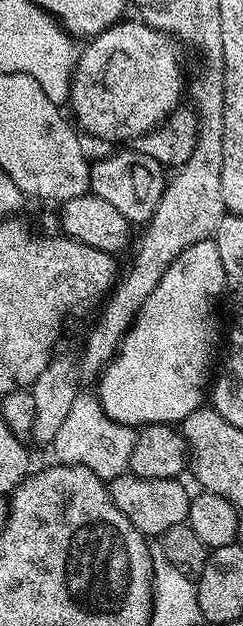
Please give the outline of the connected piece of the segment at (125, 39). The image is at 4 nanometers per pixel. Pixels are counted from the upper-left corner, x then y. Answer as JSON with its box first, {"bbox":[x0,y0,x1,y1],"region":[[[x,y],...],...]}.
{"bbox":[69,18,185,142],"region":[[[124,18],[119,23],[109,26],[101,34],[90,37],[82,45],[79,53],[79,61],[75,64],[75,72],[71,76],[71,98],[69,101],[69,109],[71,108],[70,115],[73,117],[74,123],[77,125],[80,133],[86,134],[88,132],[91,136],[96,136],[99,140],[131,140],[131,142],[138,141],[139,137],[151,132],[158,128],[176,108],[180,107],[182,98],[185,96],[185,80],[183,84],[183,52],[178,40],[174,36],[167,36],[164,32],[159,32],[156,28],[149,27],[138,18]]]}

